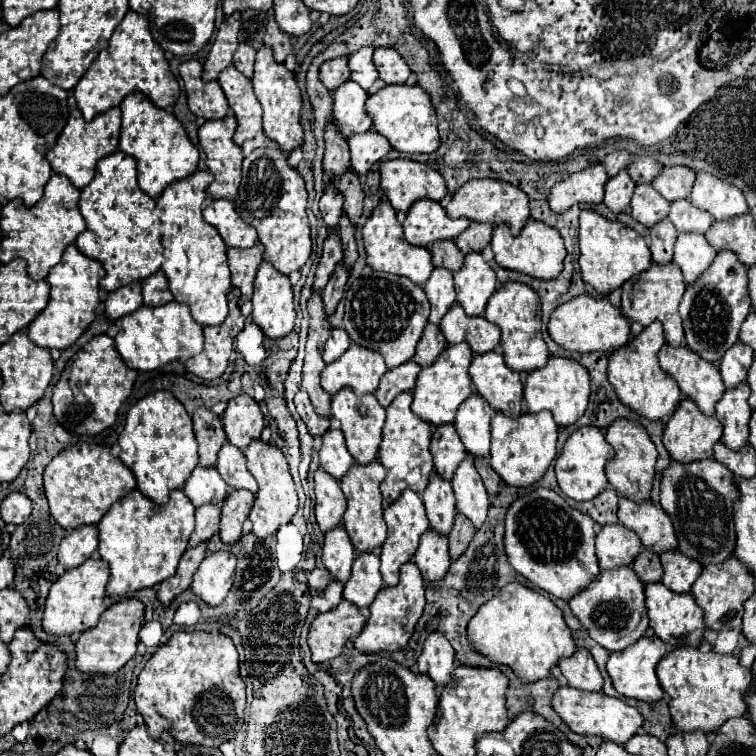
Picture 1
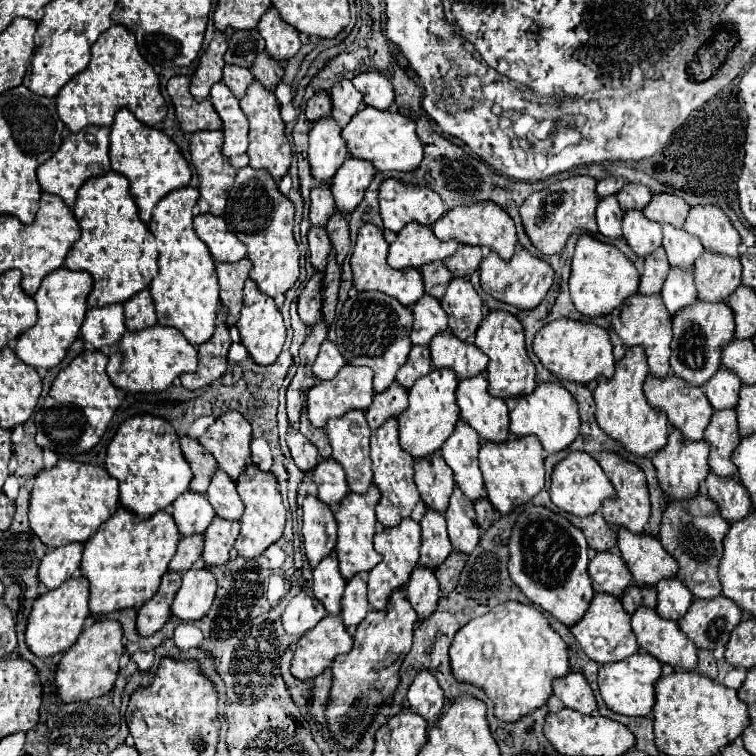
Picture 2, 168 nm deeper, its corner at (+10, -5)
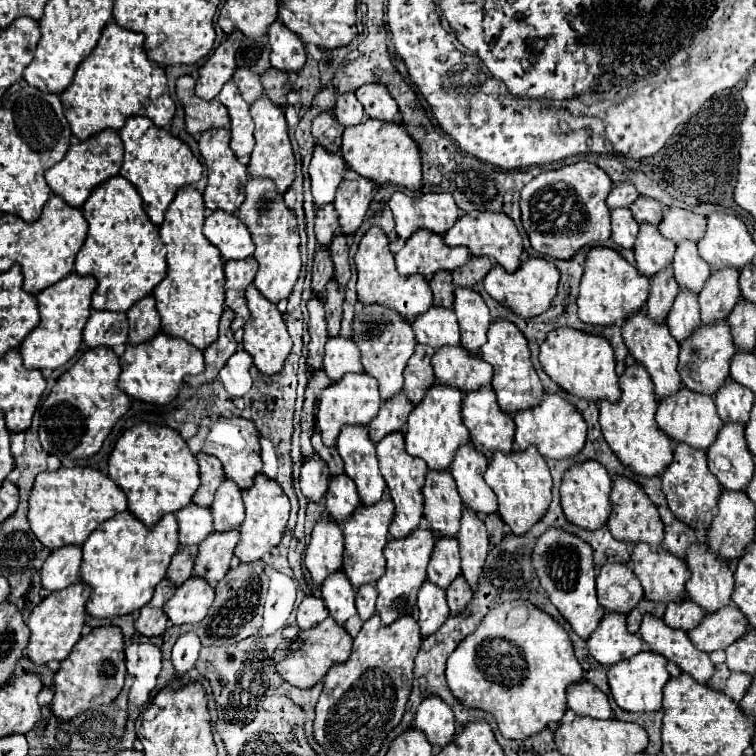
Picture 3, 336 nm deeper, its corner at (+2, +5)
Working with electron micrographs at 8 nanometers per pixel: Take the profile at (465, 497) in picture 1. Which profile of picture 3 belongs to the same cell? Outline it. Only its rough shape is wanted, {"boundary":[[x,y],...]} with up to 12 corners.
{"boundary":[[464,508],[462,574],[476,588],[490,548],[484,520]]}

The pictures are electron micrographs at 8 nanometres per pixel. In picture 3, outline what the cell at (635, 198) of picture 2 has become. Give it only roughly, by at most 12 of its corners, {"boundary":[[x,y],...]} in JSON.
{"boundary":[[638,196],[630,210],[634,218],[650,224],[662,220],[662,204],[656,198]]}

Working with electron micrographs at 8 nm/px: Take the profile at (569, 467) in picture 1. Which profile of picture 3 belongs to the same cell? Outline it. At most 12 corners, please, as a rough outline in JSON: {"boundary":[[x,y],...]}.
{"boundary":[[598,460],[562,476],[562,510],[580,528],[610,516],[612,478]]}

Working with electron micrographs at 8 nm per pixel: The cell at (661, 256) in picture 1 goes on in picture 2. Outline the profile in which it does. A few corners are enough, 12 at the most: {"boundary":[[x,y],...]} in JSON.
{"boundary":[[658,248],[644,260],[640,290],[660,294],[668,276],[666,252]]}

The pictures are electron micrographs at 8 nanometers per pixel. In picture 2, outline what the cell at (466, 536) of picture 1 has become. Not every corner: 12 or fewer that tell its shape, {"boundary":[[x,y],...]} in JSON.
{"boundary":[[452,552],[436,570],[444,596],[458,584],[466,556]]}

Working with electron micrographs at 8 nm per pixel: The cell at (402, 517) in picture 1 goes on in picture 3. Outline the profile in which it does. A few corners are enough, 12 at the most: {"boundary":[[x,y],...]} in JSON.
{"boundary":[[416,528],[384,546],[376,582],[382,624],[416,610],[434,532]]}

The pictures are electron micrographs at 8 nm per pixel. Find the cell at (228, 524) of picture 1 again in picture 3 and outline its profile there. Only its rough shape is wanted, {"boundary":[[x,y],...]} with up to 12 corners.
{"boundary":[[238,530],[212,532],[196,556],[194,574],[218,584],[230,570]]}

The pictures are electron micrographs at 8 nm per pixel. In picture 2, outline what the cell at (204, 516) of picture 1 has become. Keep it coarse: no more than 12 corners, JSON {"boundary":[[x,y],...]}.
{"boundary":[[202,536],[180,538],[168,570],[186,572],[202,556]]}

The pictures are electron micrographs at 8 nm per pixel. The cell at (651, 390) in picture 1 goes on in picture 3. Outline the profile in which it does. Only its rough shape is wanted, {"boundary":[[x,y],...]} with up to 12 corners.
{"boundary":[[640,362],[620,376],[622,398],[600,402],[602,436],[630,470],[656,476],[672,440]]}

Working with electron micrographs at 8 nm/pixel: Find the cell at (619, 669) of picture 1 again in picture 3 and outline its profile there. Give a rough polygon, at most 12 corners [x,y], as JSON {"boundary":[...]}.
{"boundary":[[638,652],[608,668],[616,704],[628,712],[662,708],[668,660]]}

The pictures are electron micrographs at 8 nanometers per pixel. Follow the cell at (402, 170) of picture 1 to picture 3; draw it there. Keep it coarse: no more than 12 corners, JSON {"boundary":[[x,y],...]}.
{"boundary":[[450,192],[390,198],[396,232],[444,234],[464,214]]}

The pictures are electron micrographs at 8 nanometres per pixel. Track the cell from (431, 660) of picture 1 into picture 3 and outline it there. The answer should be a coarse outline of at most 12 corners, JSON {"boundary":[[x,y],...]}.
{"boundary":[[432,694],[420,702],[414,726],[430,744],[452,740],[452,708]]}

